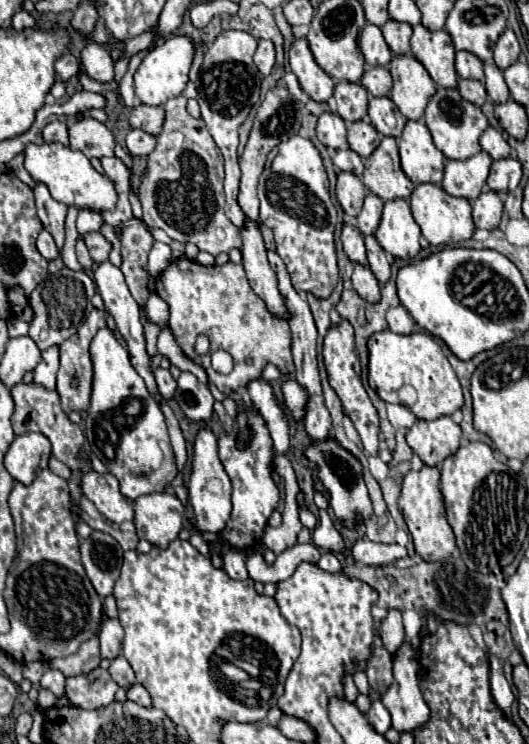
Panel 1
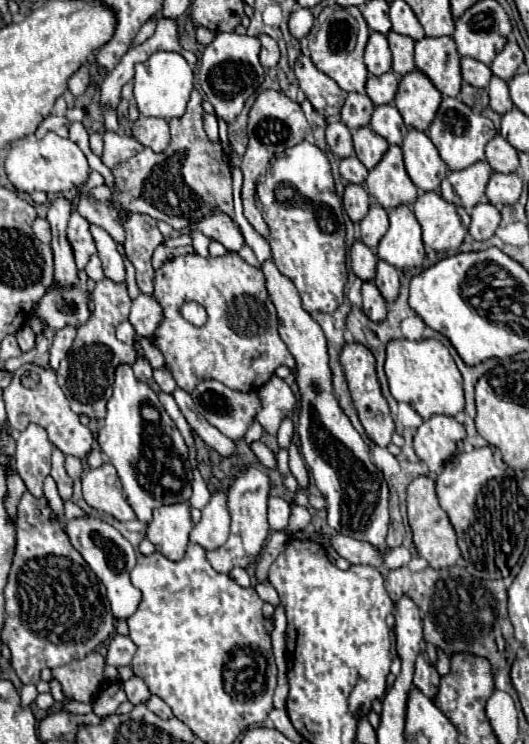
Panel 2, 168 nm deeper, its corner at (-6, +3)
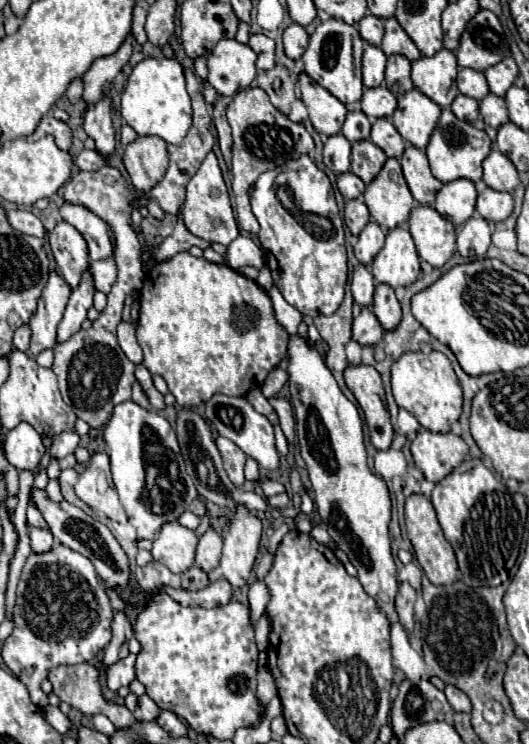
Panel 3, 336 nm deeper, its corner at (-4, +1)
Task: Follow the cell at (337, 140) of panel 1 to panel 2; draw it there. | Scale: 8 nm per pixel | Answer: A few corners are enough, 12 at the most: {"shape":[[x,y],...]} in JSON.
{"shape":[[342,121],[326,127],[330,151],[340,159],[354,153],[350,129]]}

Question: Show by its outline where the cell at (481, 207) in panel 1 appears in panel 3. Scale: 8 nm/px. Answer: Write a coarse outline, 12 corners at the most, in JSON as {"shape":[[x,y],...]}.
{"shape":[[474,215],[460,227],[462,257],[482,259],[490,247],[488,221]]}

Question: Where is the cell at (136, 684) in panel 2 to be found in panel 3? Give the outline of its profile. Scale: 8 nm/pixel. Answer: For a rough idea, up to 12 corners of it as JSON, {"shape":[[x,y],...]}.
{"shape":[[144,693],[138,697],[134,717],[154,721],[158,705]]}

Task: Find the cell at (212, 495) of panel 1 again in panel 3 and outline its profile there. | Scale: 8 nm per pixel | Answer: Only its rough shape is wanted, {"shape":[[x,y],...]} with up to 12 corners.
{"shape":[[214,525],[198,537],[196,565],[210,571],[222,555]]}

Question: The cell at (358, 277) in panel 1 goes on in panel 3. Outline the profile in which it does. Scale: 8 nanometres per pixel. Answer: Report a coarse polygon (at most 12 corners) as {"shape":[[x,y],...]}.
{"shape":[[370,307],[354,317],[352,337],[360,345],[374,345],[384,329]]}

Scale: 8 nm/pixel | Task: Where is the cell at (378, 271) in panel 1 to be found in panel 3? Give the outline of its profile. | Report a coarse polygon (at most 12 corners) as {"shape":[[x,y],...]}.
{"shape":[[378,283],[372,311],[390,331],[400,323],[400,303],[388,283]]}

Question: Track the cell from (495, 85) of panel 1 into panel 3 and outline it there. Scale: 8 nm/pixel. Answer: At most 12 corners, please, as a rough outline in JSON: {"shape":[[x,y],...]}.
{"shape":[[488,93],[480,101],[480,113],[490,127],[508,121],[504,97]]}

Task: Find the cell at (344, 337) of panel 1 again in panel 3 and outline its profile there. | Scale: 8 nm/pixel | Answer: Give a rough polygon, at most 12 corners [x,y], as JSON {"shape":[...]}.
{"shape":[[348,365],[344,379],[364,411],[372,445],[388,449],[394,429],[380,373]]}

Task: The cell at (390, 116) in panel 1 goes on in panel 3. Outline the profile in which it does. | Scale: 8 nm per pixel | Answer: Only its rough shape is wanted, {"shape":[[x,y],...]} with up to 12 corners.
{"shape":[[388,117],[372,125],[372,143],[388,157],[404,153],[404,139]]}

